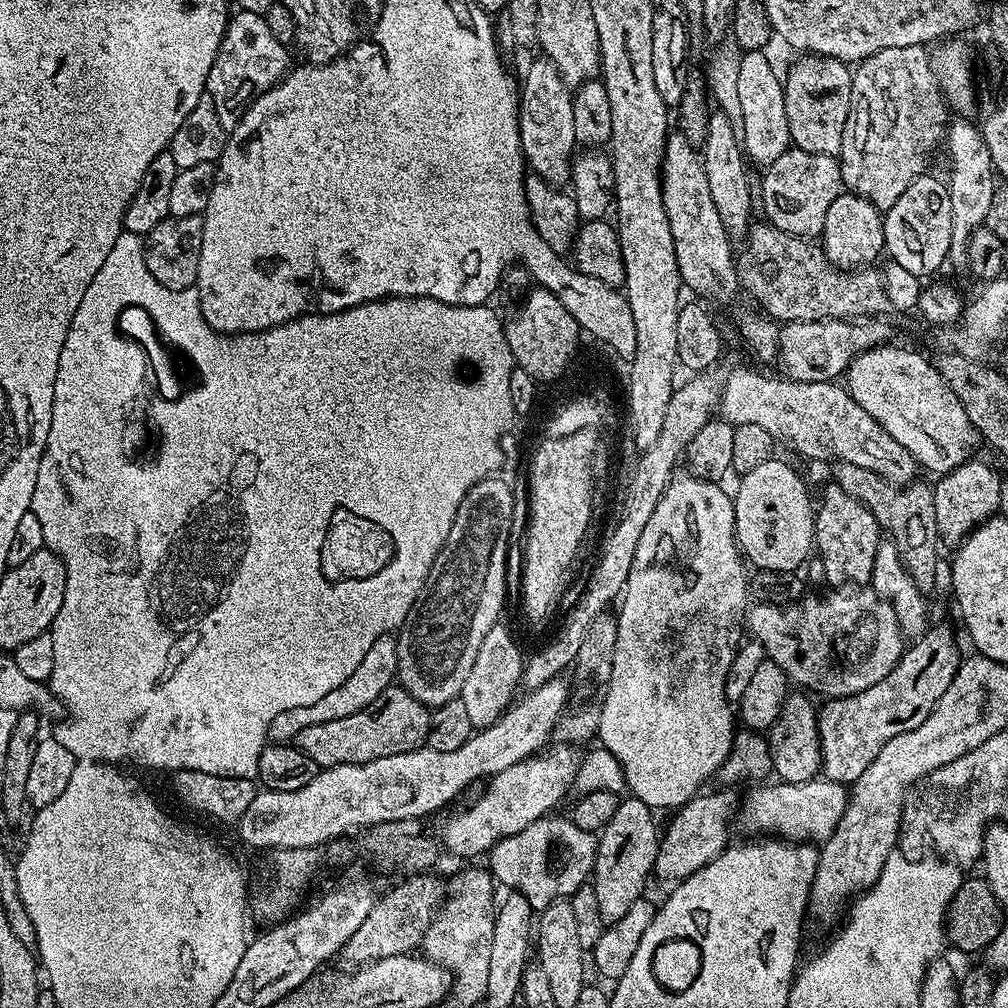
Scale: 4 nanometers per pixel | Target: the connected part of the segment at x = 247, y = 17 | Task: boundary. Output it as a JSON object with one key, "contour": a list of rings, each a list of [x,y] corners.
{"contour":[[[233,11],[229,15],[214,66],[210,66],[210,74],[206,78],[206,95],[214,102],[214,110],[218,110],[218,122],[222,122],[225,130],[235,128],[253,100],[284,79],[290,68],[288,51],[286,45],[270,34],[270,26],[266,26],[259,11]]]}

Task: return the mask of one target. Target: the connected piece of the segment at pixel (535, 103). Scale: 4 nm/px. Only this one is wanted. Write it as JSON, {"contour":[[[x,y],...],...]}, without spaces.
{"contour":[[[539,58],[528,68],[520,88],[520,141],[527,167],[547,184],[560,190],[571,181],[572,162],[578,148],[574,134],[572,92],[562,82],[554,62]]]}

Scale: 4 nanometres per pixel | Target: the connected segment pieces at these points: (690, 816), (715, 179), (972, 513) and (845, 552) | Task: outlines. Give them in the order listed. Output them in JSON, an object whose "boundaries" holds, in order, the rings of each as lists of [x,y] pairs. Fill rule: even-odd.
{"boundaries":[[[[731,791],[712,792],[709,796],[705,794],[693,795],[692,799],[685,803],[684,807],[675,813],[676,816],[668,824],[668,829],[663,829],[660,836],[660,849],[656,855],[655,875],[664,880],[679,882],[688,876],[693,876],[700,868],[705,868],[714,858],[718,858],[729,847],[732,836],[732,796]]],[[[716,110],[709,118],[708,133],[702,145],[702,159],[706,178],[710,182],[710,194],[714,197],[714,206],[718,206],[718,218],[722,218],[722,226],[733,241],[740,242],[747,237],[748,229],[753,223],[752,196],[754,200],[754,184],[748,181],[746,152],[742,147],[741,137],[734,129],[733,121],[725,112]]],[[[970,458],[962,466],[943,473],[934,484],[933,496],[941,545],[959,546],[980,524],[991,520],[1000,511],[1001,473],[996,473],[984,460]]],[[[829,483],[824,497],[818,500],[814,512],[814,548],[825,566],[827,579],[833,587],[851,584],[867,585],[873,574],[878,546],[882,539],[882,529],[874,514],[854,498],[846,494],[841,486]]]]}

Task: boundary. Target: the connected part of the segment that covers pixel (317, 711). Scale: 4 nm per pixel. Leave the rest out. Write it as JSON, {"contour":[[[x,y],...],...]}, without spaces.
{"contour":[[[377,642],[368,651],[368,656],[358,662],[358,670],[338,686],[338,690],[330,690],[330,694],[325,694],[323,698],[318,698],[314,706],[298,706],[294,710],[282,710],[282,714],[276,715],[274,722],[270,722],[268,727],[268,740],[274,744],[286,744],[295,741],[296,736],[306,726],[315,726],[317,722],[334,722],[334,718],[350,718],[350,714],[358,714],[378,694],[382,694],[393,683],[396,675],[396,645],[392,642]]]}

